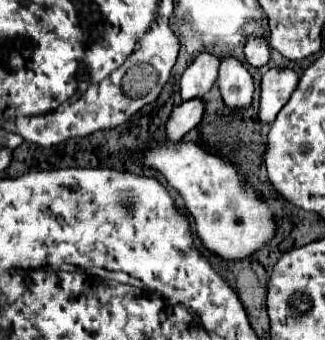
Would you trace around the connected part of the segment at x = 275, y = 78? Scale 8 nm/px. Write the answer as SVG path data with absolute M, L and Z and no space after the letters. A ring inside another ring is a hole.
M271 68L263 74L261 80L261 98L259 98L259 112L257 120L261 124L271 124L279 110L287 104L289 94L297 88L299 76L287 68Z

